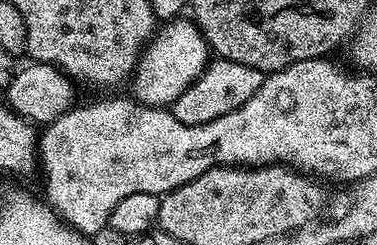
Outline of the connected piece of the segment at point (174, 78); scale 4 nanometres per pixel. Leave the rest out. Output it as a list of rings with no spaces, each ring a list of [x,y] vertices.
[[[170,20],[146,44],[138,60],[138,69],[132,79],[133,97],[143,106],[169,107],[202,74],[208,61],[206,37],[193,21]]]

